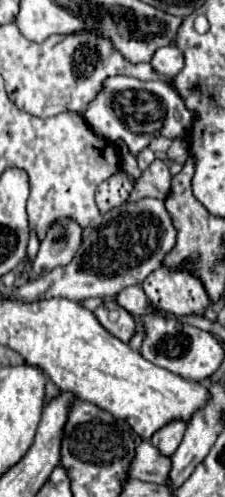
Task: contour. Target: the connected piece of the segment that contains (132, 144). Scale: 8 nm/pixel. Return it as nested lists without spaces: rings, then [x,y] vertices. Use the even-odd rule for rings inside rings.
[[[109,76],[109,80],[105,80],[101,86],[101,92],[93,98],[93,104],[89,104],[89,108],[83,112],[83,120],[89,124],[89,128],[93,128],[93,132],[97,132],[97,136],[105,136],[109,142],[123,140],[135,156],[157,136],[171,140],[187,136],[193,124],[193,114],[185,108],[181,96],[177,96],[169,82]]]

